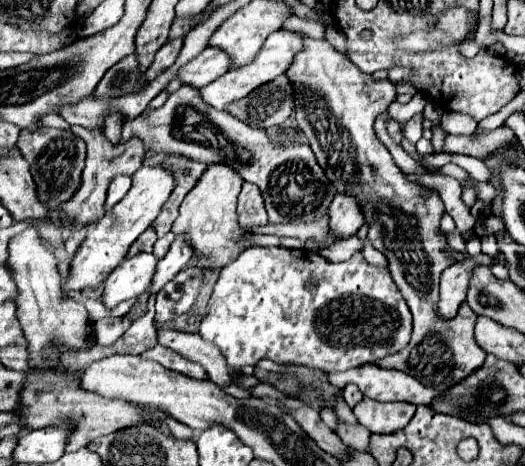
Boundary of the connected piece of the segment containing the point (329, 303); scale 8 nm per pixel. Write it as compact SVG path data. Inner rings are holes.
M256 246L256 248L248 248L244 250L238 260L230 262L228 266L224 266L220 270L218 282L214 286L214 292L210 296L208 302L208 312L200 322L200 336L212 344L216 344L222 354L226 356L226 362L234 368L242 368L242 366L256 366L258 360L262 358L270 358L276 364L298 364L298 366L306 366L306 368L314 368L314 370L322 370L322 372L344 372L350 368L356 368L360 364L372 362L376 358L384 358L388 354L396 354L400 352L408 342L410 342L410 334L412 334L412 314L410 308L406 306L400 290L396 288L392 276L388 270L380 270L372 264L368 264L360 252L356 252L350 260L340 262L340 264L332 264L330 260L326 260L324 256L318 252L304 252L304 250L288 250L282 246Z

